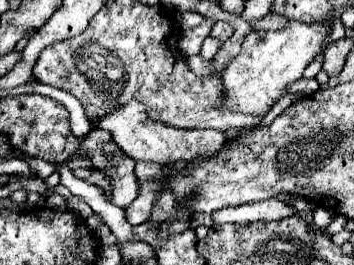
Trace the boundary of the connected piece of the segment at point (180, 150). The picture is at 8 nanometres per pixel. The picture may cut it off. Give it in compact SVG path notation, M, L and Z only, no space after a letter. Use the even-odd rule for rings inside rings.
M130 99L126 105L120 105L116 109L112 109L106 115L100 115L96 121L98 129L110 131L116 139L116 143L120 145L120 149L132 157L134 161L154 161L154 163L176 163L176 161L190 161L198 155L212 155L216 151L222 149L226 137L222 131L216 129L204 129L204 131L196 131L196 129L176 129L170 127L162 121L152 119L146 113L146 105L138 99Z

